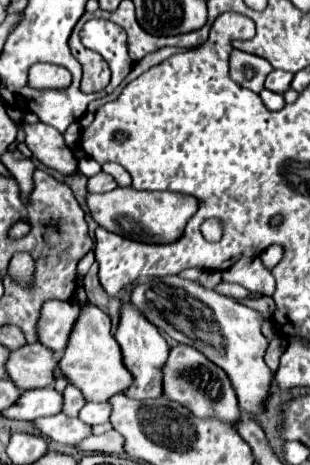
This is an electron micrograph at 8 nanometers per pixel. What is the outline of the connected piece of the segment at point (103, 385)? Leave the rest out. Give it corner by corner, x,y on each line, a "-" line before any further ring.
92,304
82,308
58,368
64,372
70,384
82,390
88,402
108,402
112,396
122,394
132,386
132,374
124,368
120,346
110,332
110,318

